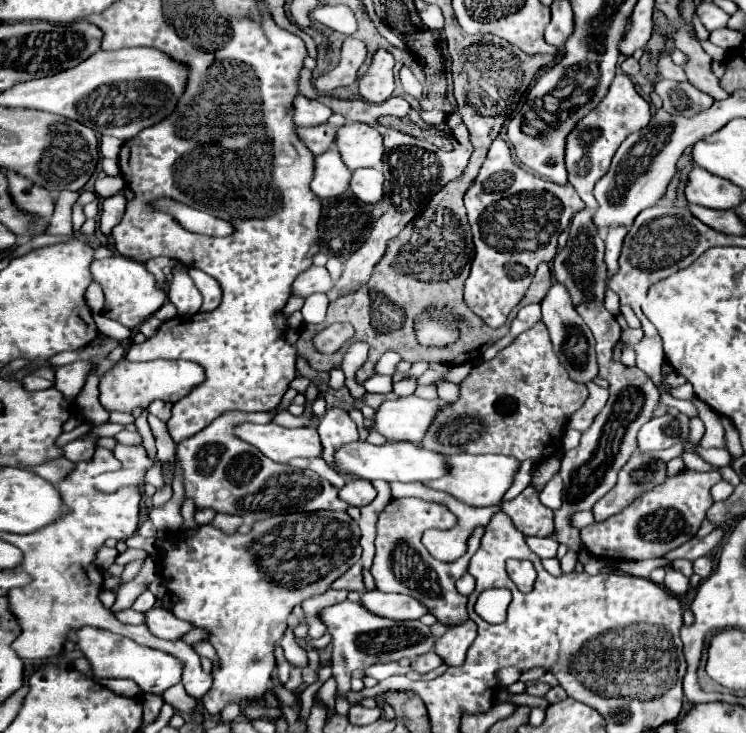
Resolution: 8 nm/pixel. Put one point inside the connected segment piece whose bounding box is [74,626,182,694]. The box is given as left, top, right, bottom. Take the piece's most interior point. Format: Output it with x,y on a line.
111,656

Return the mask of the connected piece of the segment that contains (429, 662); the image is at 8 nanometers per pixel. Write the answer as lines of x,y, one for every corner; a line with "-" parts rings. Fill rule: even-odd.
428,652
420,655
420,658
418,658
410,668
412,668
412,670
416,670
416,672
420,672
420,674
426,674
442,664
443,660
440,660
434,652

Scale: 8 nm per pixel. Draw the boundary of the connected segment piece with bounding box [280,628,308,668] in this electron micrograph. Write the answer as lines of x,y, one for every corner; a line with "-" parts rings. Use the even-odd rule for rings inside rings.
288,628
280,641
287,661
296,667
304,668
308,664
307,652
295,641
293,629

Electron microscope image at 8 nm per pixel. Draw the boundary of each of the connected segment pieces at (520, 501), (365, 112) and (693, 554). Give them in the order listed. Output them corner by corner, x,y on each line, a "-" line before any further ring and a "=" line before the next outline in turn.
532,486
514,500
502,502
502,510
526,536
550,536
554,532
554,512
538,500
538,492
=
318,96
320,102
330,106
334,112
342,114
348,122
364,122
370,126
378,124
378,106
370,102
334,102
330,96
=
716,528
716,530
714,530
712,534
708,534
706,538
702,538
702,540
700,540
700,538
692,538
690,542
678,546
678,550
672,550
672,552
666,554
664,558
668,558
668,560
686,558
686,560
694,562
696,558
710,554
710,550
722,540
722,536
724,536
724,530
722,530
722,528

